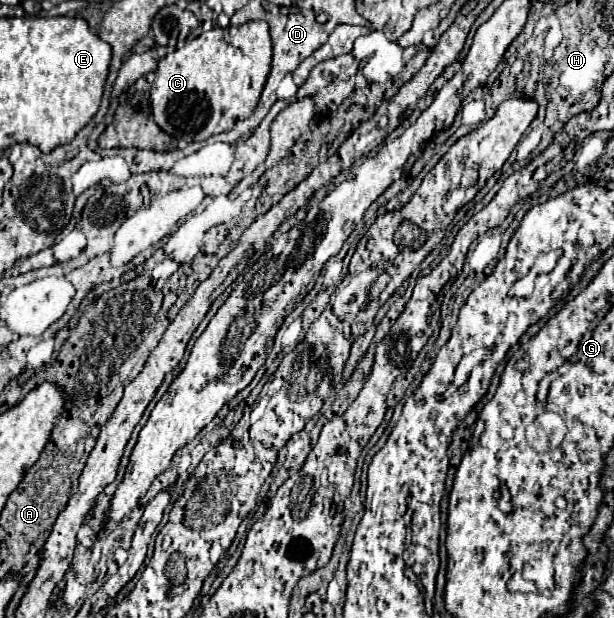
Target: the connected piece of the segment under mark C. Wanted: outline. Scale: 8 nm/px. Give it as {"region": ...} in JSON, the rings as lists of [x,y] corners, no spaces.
{"region":[[[247,21],[247,23],[239,25],[239,27],[231,27],[231,25],[229,25],[229,27],[225,27],[225,29],[215,27],[215,29],[207,31],[207,33],[201,33],[197,39],[189,41],[189,43],[187,43],[185,47],[181,47],[181,49],[175,49],[173,53],[167,53],[167,55],[159,61],[159,67],[157,67],[157,71],[155,71],[155,81],[151,83],[151,109],[153,109],[153,119],[155,119],[155,123],[157,123],[167,135],[171,135],[171,137],[175,137],[175,139],[183,139],[183,141],[205,141],[205,139],[209,139],[209,137],[213,137],[213,135],[219,135],[219,133],[231,129],[231,127],[235,125],[235,121],[247,119],[247,117],[253,113],[253,109],[255,109],[255,105],[257,105],[257,101],[259,101],[259,95],[261,95],[261,91],[263,91],[265,79],[267,79],[267,75],[269,75],[269,69],[271,69],[271,37],[269,37],[269,25],[267,25],[265,21]]]}

